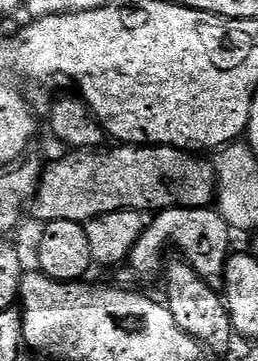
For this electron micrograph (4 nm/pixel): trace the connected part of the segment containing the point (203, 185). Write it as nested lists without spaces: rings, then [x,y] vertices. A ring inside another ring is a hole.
[[[117,145],[114,151],[110,149],[81,149],[76,153],[65,153],[62,159],[54,161],[50,167],[46,166],[41,173],[41,181],[37,184],[36,194],[31,200],[31,211],[37,219],[41,219],[42,224],[54,223],[55,221],[75,221],[76,223],[88,223],[90,219],[115,213],[116,211],[139,211],[142,213],[156,213],[166,211],[168,207],[207,207],[214,202],[217,193],[217,177],[215,167],[212,162],[204,163],[204,158],[188,151],[180,151],[178,147],[150,147],[148,145]]]

